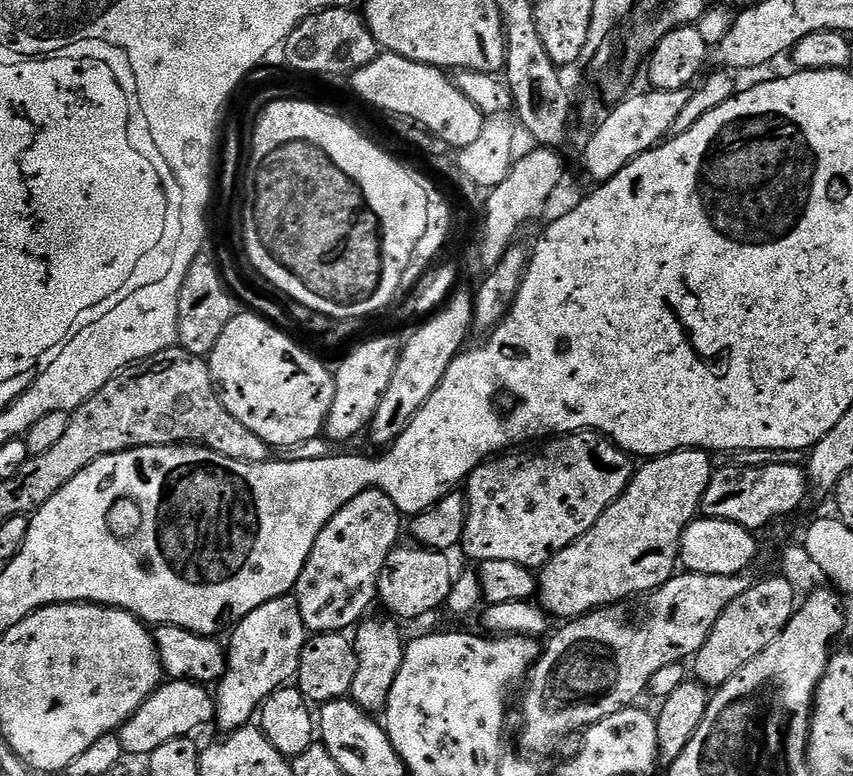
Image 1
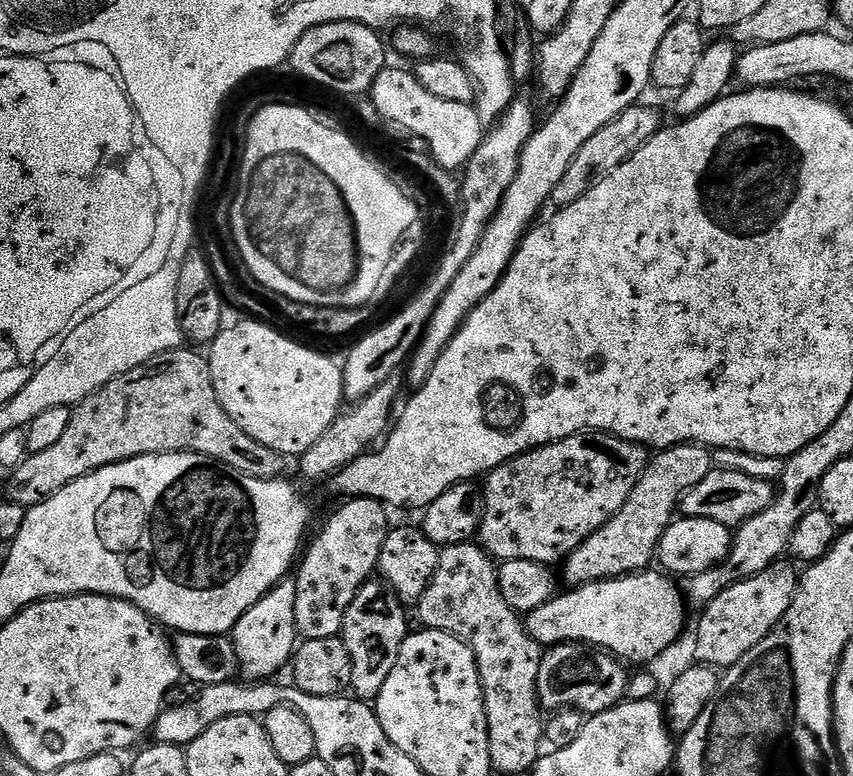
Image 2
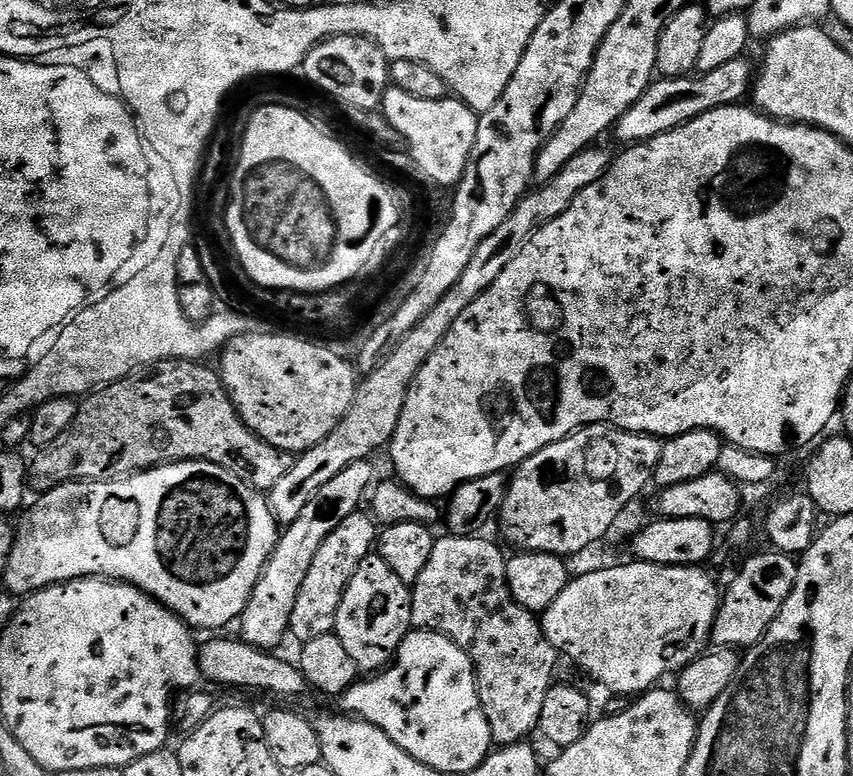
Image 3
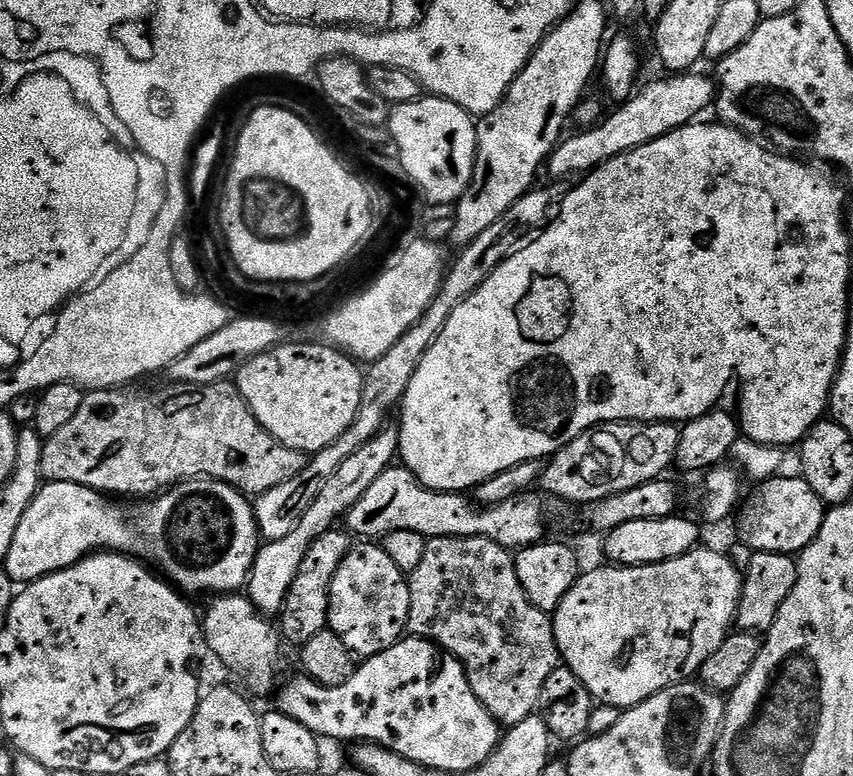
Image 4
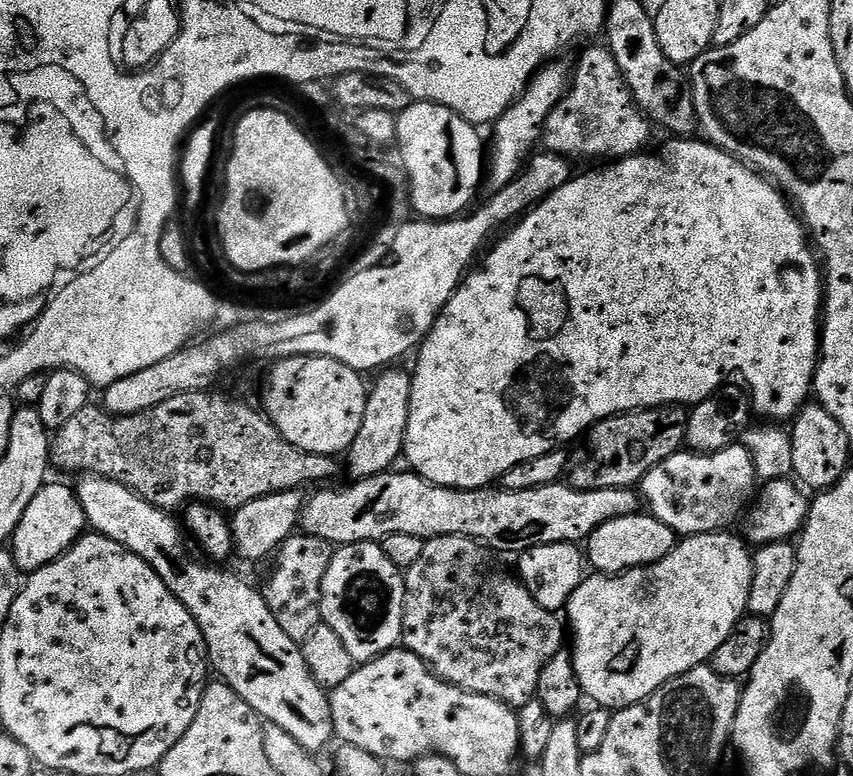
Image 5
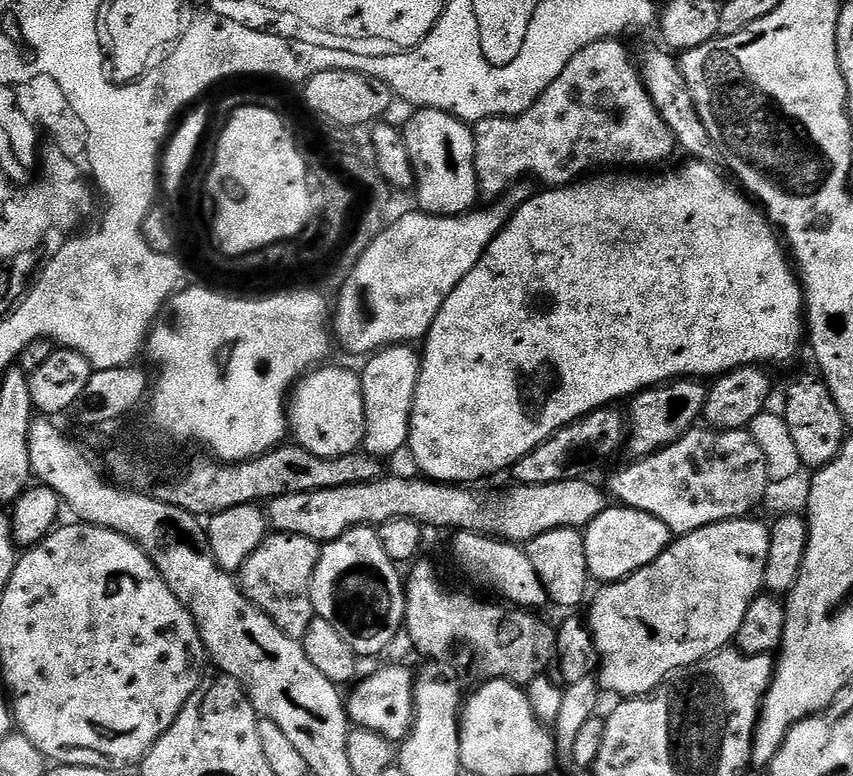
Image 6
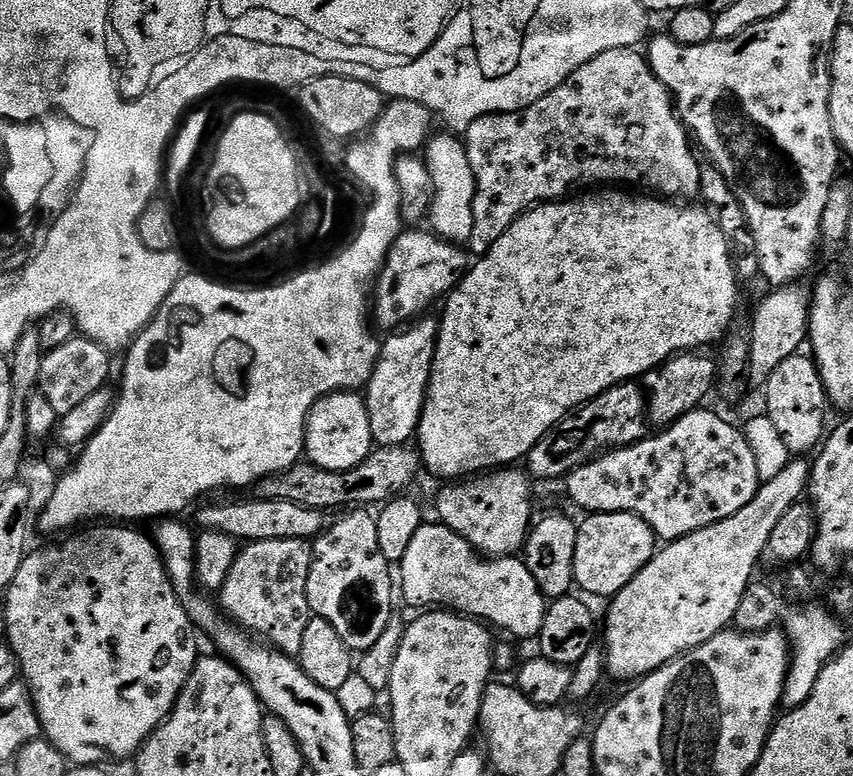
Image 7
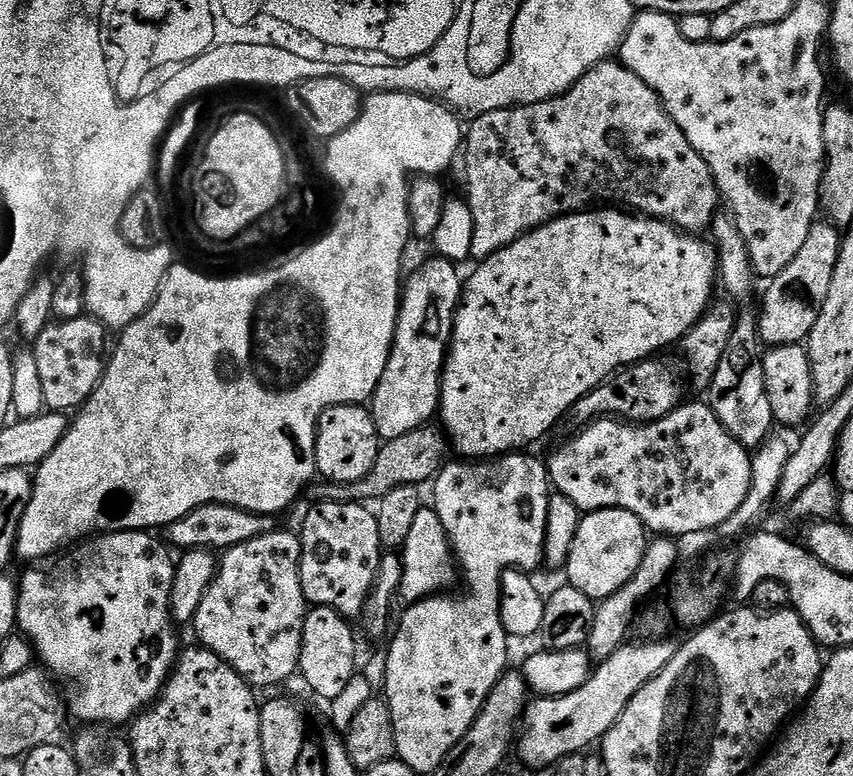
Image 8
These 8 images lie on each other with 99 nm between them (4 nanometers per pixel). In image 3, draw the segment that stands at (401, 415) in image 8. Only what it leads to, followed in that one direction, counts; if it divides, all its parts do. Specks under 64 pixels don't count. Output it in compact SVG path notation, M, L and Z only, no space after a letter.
M371 459L359 460L346 466L342 474L334 474L334 478L330 478L330 482L326 482L326 486L322 486L322 490L318 490L310 502L306 502L302 514L298 514L298 518L294 518L294 522L281 531L276 549L266 562L264 572L258 578L258 586L254 586L254 594L250 594L250 602L238 621L239 635L246 643L261 650L276 650L283 642L284 635L289 635L290 614L294 614L298 590L302 590L306 573L318 555L318 546L322 546L322 542L326 542L326 538L330 538L330 534L334 534L334 530L338 530L338 526L342 526L342 521L350 518L350 514L361 511L363 504L360 503L363 500L365 503L377 479L372 463Z

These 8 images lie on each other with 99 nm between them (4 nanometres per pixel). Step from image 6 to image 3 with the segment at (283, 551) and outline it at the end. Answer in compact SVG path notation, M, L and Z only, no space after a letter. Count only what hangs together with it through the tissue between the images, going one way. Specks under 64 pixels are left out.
M361 510L359 512L355 512L354 514L350 514L350 518L346 518L342 521L342 526L338 526L338 530L334 530L334 534L330 534L330 538L326 538L326 542L322 542L322 546L318 546L318 555L314 557L314 562L310 565L310 571L306 573L306 579L302 582L302 590L298 590L298 602L294 602L294 614L290 614L290 632L291 635L294 637L297 636L297 641L303 642L309 640L310 638L322 638L323 636L335 633L336 631L336 619L338 618L338 606L342 606L342 594L346 594L346 586L350 586L350 578L354 578L354 570L358 570L358 566L362 566L362 562L367 556L373 555L374 549L377 547L378 544L378 521L375 516L372 515L371 511L368 510Z

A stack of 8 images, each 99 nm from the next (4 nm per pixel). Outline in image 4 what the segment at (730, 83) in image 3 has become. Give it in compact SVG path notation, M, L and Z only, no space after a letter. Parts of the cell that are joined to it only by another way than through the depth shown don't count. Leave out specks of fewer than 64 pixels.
M668 74L665 75L665 80L656 80L653 84L646 85L645 88L643 85L639 91L629 96L617 107L620 108L617 112L609 111L600 123L585 127L577 136L570 137L571 135L569 135L567 138L561 139L546 161L546 172L552 175L553 181L564 182L567 181L566 178L571 172L587 174L593 168L599 168L601 164L605 164L610 158L626 154L646 142L654 142L658 138L670 134L674 129L682 127L683 124L693 123L699 117L696 116L699 112L704 112L707 108L709 111L713 107L718 88L709 77L708 81L704 76L692 75L696 74Z

